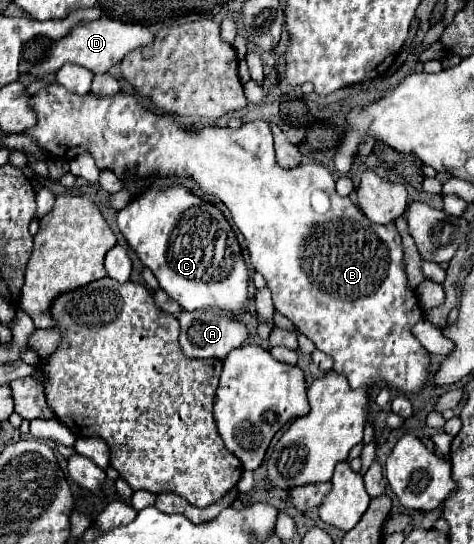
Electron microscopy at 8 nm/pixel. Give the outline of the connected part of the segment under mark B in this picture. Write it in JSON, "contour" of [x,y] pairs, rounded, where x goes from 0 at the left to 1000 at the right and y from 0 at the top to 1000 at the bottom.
{"contour":[[[108,153],[99,167],[70,175],[65,197],[82,219],[78,230],[61,237],[61,248],[120,292],[184,278],[205,296],[209,311],[234,311],[247,325],[259,325],[268,311],[293,314],[302,325],[319,318],[399,322],[432,355],[466,366],[521,443],[525,483],[559,509],[563,528],[572,531],[580,572],[618,590],[618,597],[643,612],[673,645],[703,660],[703,682],[724,689],[741,715],[778,715],[795,704],[812,704],[854,726],[888,722],[897,715],[909,693],[909,660],[901,642],[867,612],[871,597],[892,586],[892,572],[880,539],[859,520],[859,487],[842,425],[829,410],[783,410],[741,366],[715,362],[707,351],[707,329],[690,307],[673,300],[639,300],[622,311],[593,311],[580,296],[576,244],[563,222],[530,222],[504,237],[437,230],[424,244],[395,244],[365,215],[323,211],[302,200],[285,175],[158,175],[129,164],[120,153]]]}

